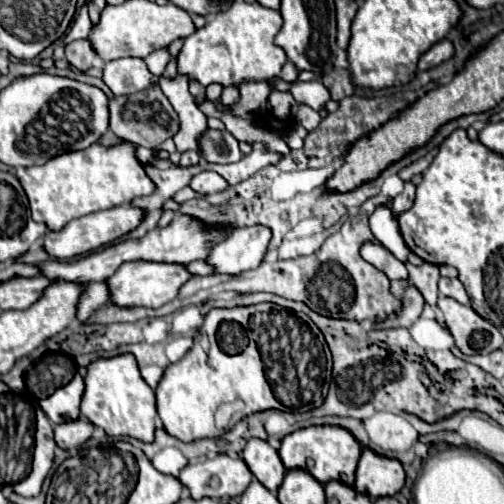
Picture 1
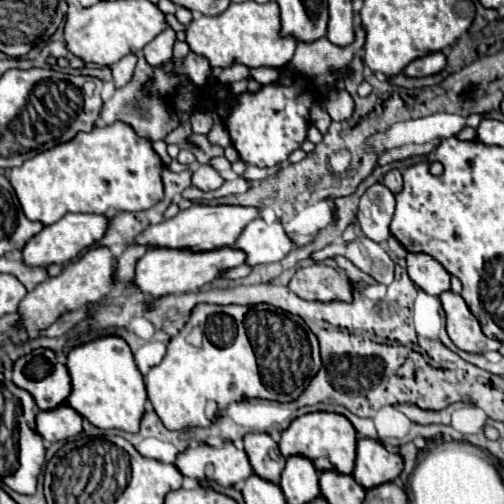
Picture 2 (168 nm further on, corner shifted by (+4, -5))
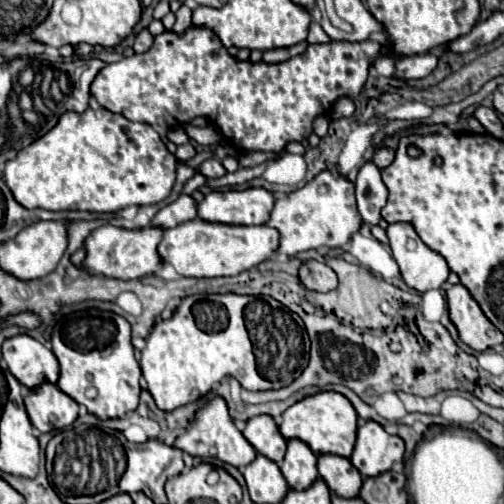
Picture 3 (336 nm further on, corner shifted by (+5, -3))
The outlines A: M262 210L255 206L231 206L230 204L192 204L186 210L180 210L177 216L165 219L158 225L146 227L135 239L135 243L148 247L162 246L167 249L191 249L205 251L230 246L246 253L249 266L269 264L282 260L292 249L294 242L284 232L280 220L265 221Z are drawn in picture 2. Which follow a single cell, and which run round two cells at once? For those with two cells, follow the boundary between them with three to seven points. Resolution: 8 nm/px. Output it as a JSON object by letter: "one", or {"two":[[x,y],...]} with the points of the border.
{"A":{"two":[[261,216],[252,219],[243,228],[232,244],[233,246]]}}

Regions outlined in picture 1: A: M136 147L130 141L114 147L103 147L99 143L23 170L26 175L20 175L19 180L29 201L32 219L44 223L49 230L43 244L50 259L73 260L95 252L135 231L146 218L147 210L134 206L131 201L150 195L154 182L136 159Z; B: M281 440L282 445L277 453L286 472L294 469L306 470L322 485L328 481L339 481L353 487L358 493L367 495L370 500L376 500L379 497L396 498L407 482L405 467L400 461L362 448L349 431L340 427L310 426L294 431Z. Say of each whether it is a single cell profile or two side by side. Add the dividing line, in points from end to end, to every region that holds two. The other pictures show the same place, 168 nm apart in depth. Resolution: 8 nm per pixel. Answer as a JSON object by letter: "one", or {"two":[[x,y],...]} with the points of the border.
{"A":{"two":[[130,204],[124,203],[111,208],[96,210],[70,220],[56,231],[49,230]]},"B":{"two":[[363,448],[357,461],[353,486]]}}

